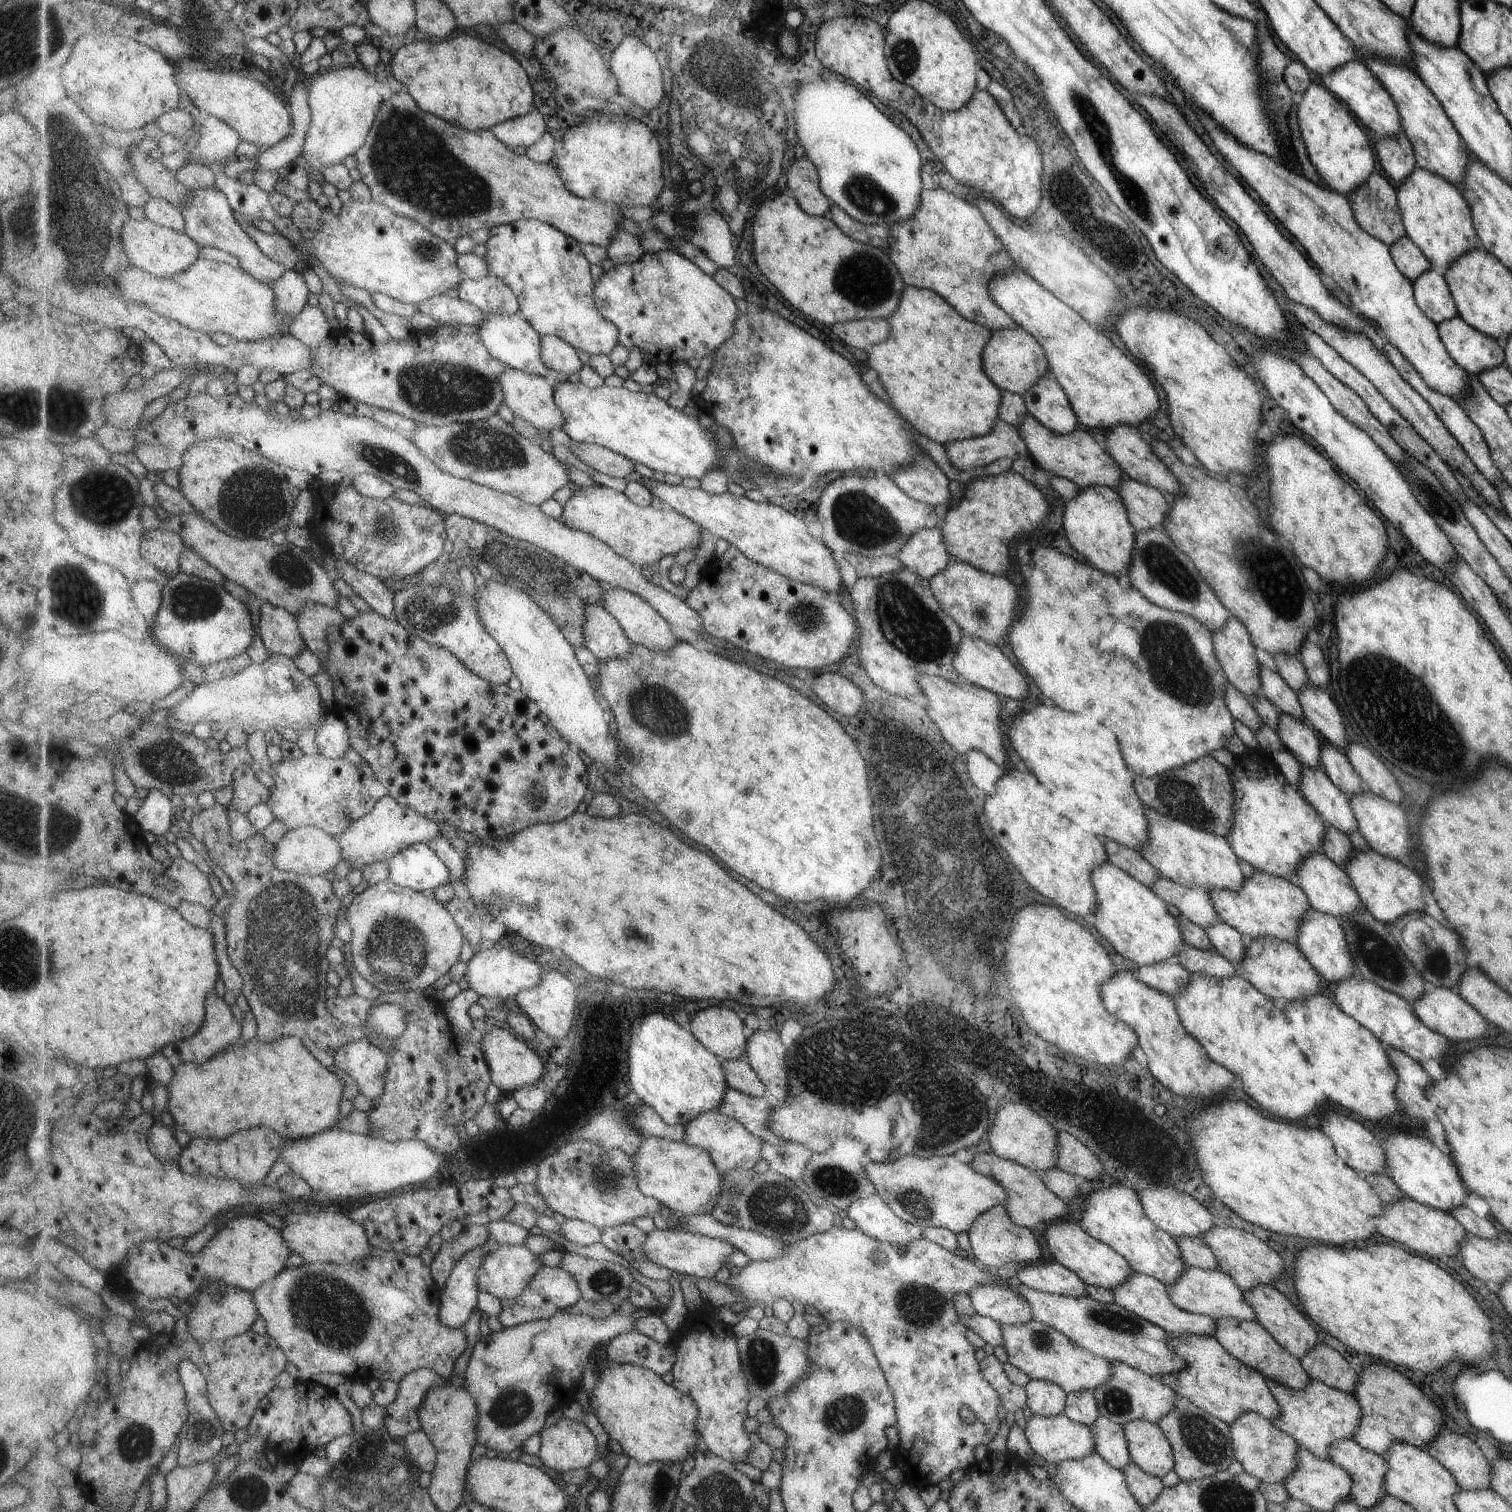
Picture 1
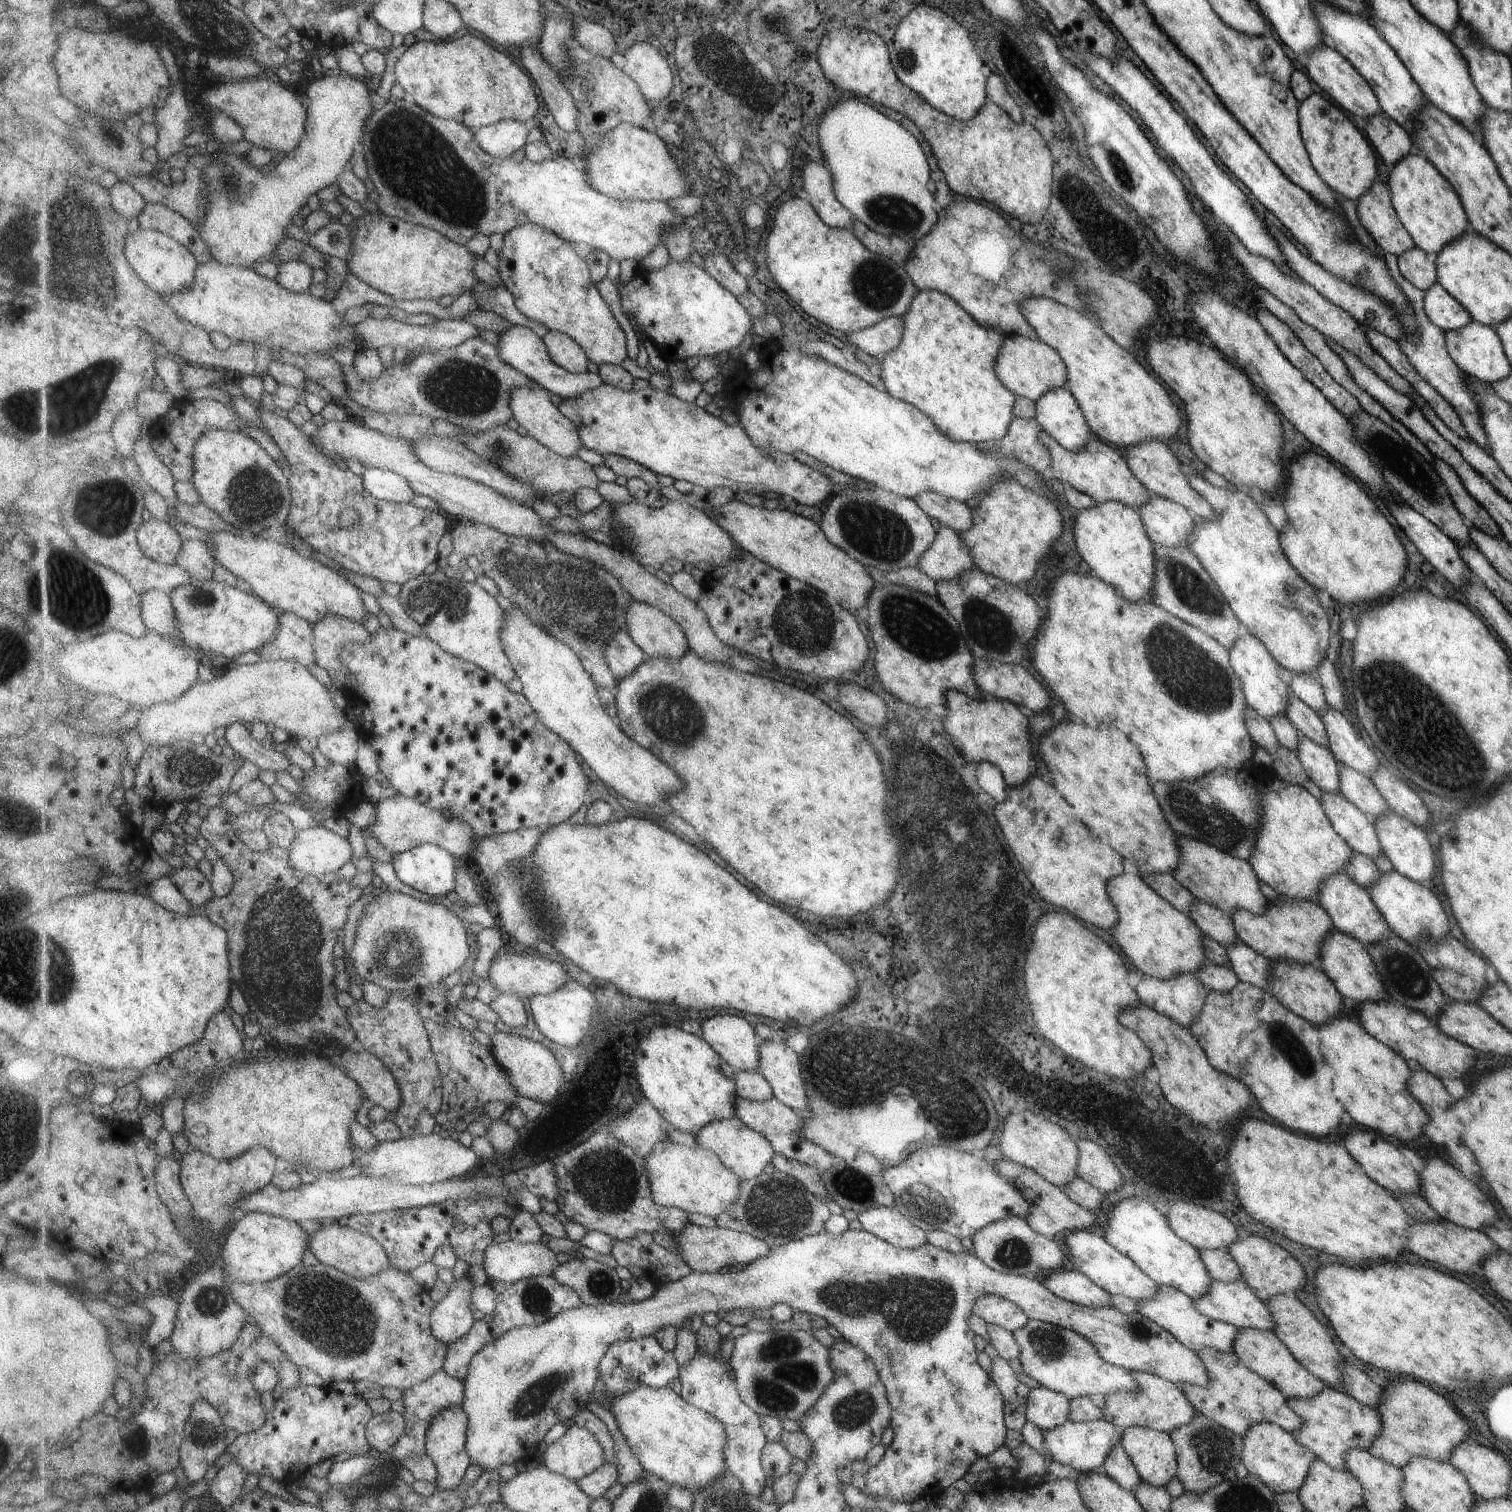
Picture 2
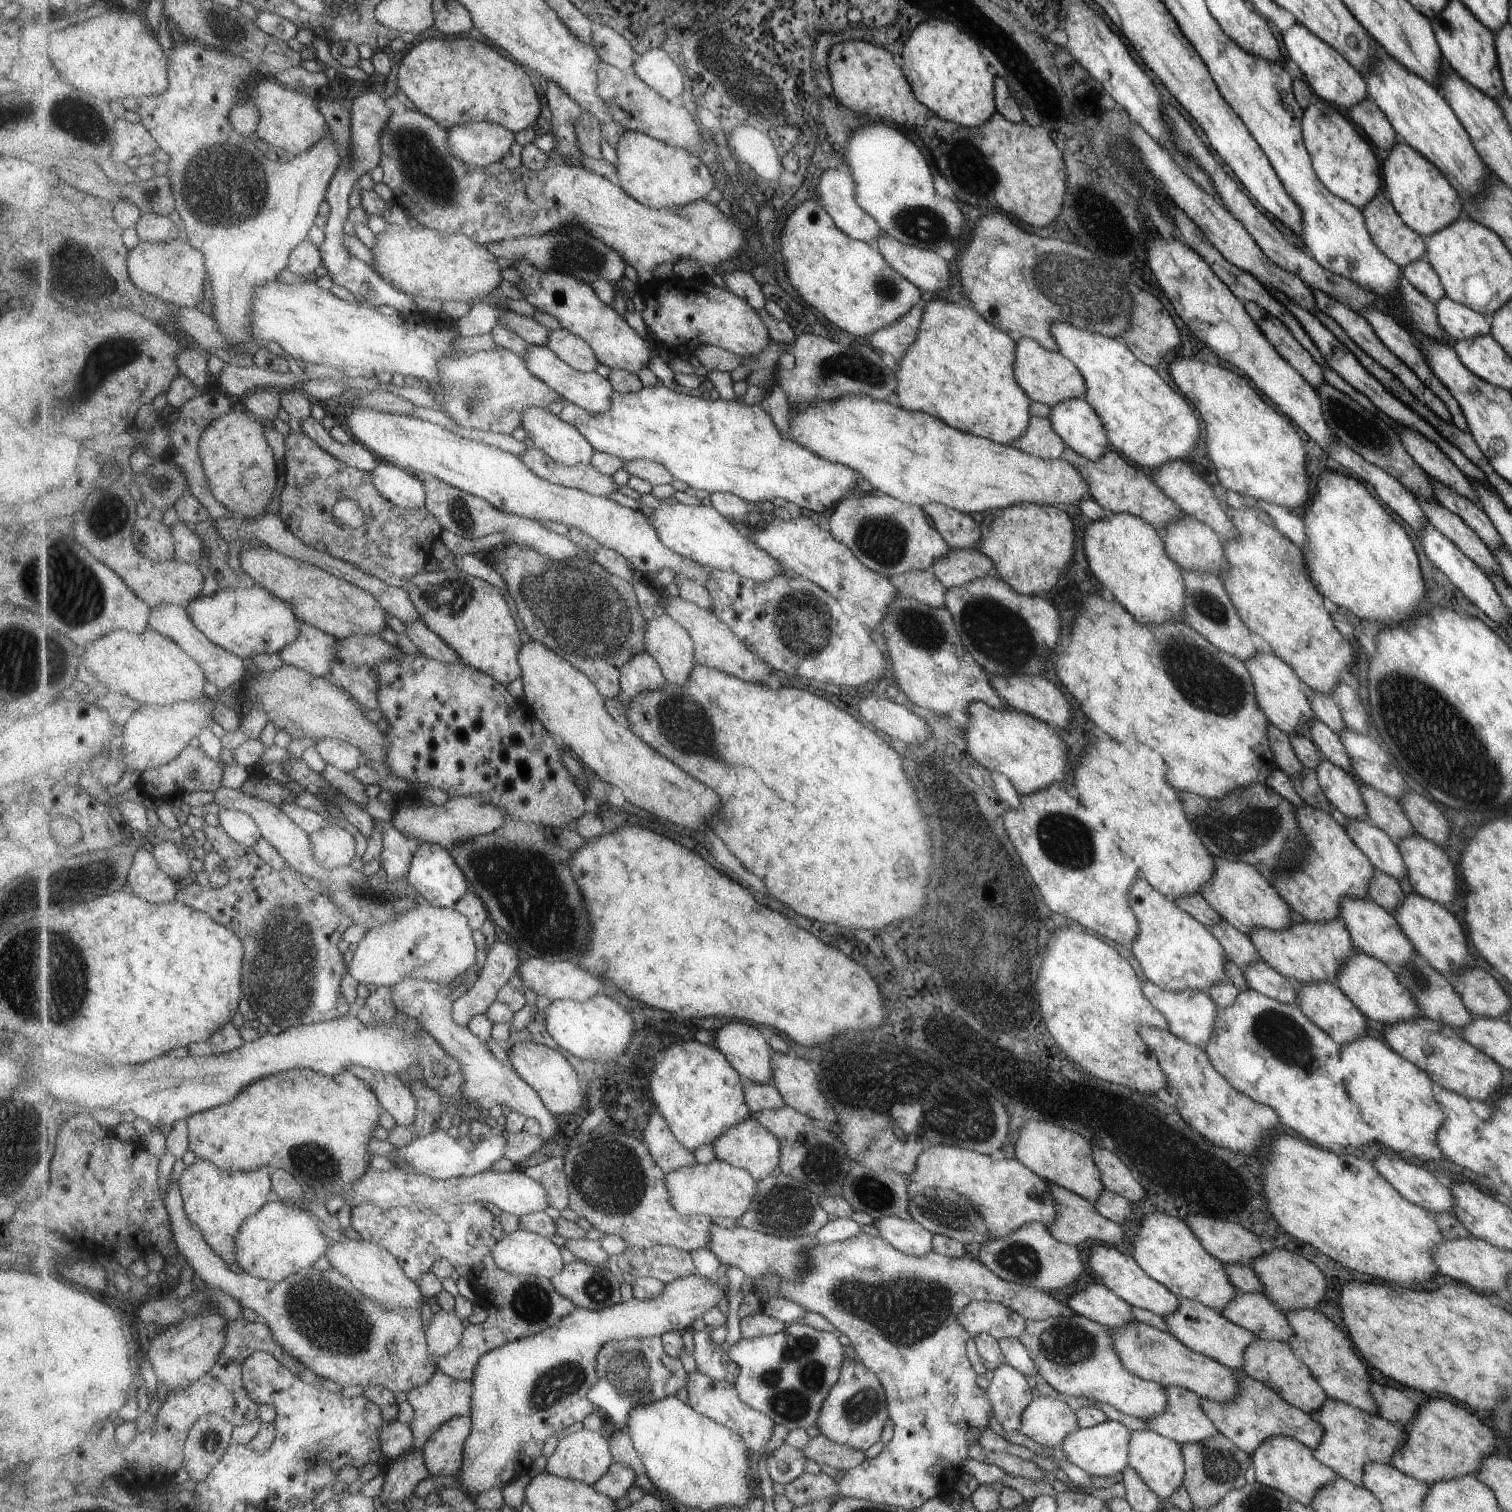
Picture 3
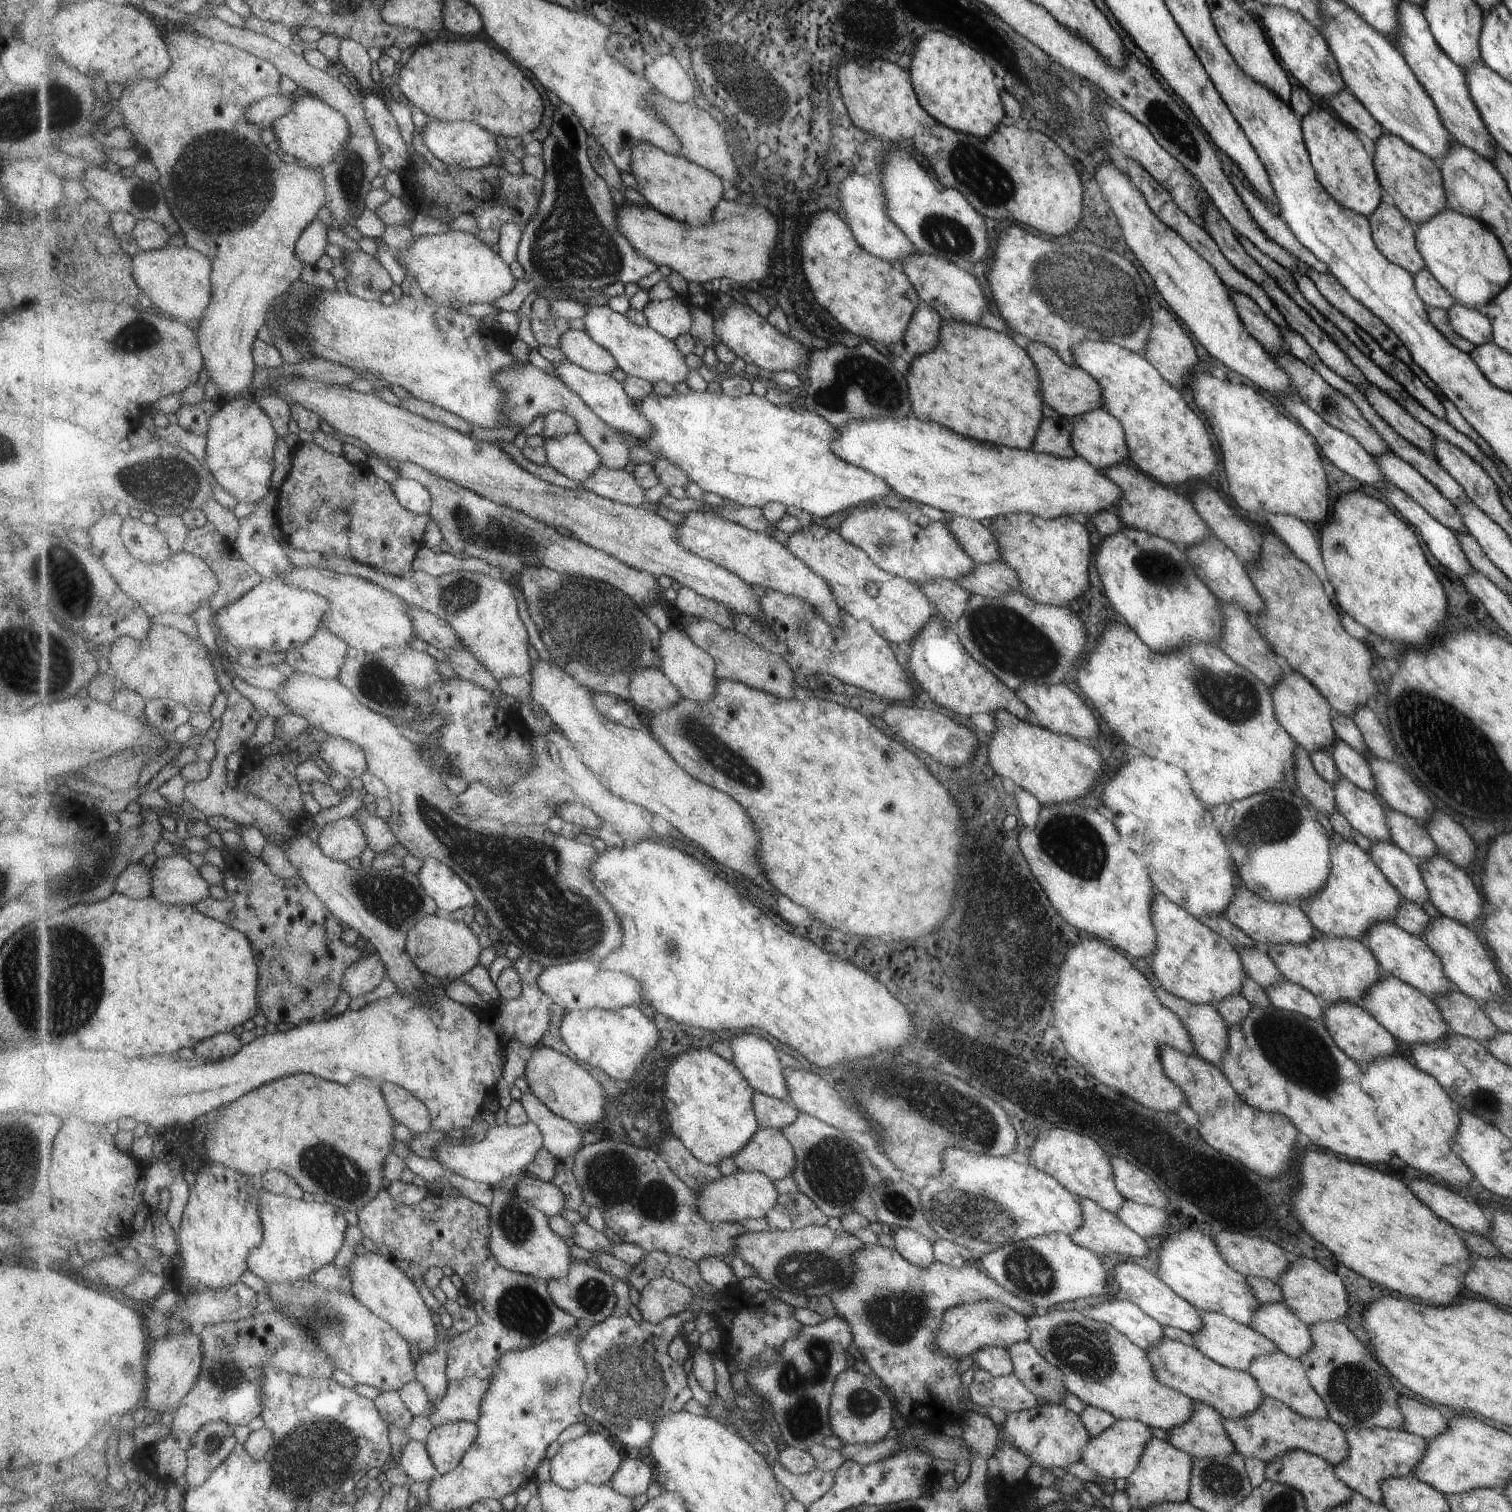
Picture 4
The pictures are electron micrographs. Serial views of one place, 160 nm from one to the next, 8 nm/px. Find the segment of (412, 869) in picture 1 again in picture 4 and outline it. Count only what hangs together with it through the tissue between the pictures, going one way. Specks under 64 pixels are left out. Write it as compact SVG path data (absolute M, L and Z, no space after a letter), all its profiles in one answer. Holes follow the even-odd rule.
M435 857L424 858L418 875L427 892L437 901L439 910L447 915L477 903L473 889L463 877Z

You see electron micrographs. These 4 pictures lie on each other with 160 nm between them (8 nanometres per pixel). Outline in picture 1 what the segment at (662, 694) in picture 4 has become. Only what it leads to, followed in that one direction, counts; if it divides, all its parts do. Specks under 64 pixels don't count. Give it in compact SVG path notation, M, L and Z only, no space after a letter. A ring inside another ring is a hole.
M599 603L586 608L584 637L585 646L601 661L628 656L633 644L619 620Z

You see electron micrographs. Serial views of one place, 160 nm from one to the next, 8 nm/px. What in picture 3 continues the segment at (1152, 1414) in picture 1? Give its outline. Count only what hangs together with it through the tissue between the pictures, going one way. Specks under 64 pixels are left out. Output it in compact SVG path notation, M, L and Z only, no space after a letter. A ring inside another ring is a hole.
M1163 1386L1166 1407L1163 1412L1146 1418L1147 1429L1183 1443L1197 1442L1219 1433L1202 1411L1201 1398L1183 1387Z

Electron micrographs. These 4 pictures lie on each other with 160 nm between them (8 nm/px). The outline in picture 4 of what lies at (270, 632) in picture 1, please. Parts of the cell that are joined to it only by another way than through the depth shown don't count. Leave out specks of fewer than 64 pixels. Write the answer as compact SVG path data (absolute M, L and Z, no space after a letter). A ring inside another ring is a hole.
M321 626L303 646L286 653L285 662L296 671L334 679L342 671L350 648L346 640Z

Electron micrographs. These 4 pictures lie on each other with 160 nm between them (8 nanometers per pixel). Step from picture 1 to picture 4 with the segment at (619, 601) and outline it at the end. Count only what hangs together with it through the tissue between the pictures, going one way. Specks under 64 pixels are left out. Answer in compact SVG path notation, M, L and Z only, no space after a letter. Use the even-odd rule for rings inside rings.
M670 624L668 629L662 633L658 649L661 655L660 668L679 689L683 697L704 701L715 694L718 679L716 678L717 665L714 656L695 644L695 641L684 629Z

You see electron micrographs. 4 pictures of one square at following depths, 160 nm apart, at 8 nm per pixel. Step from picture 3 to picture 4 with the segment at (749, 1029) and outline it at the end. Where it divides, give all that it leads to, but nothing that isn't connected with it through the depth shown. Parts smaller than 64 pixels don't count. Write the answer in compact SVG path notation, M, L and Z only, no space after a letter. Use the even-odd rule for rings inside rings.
M753 1031L742 1032L731 1040L731 1046L733 1062L756 1092L791 1102L786 1067L779 1058L777 1048L767 1038Z

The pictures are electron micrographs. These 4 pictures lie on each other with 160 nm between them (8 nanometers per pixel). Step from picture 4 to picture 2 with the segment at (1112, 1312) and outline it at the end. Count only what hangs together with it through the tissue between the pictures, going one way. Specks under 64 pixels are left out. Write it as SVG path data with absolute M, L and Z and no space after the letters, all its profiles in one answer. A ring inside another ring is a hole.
M1059 1269L1042 1278L1040 1283L1055 1296L1063 1300L1085 1305L1089 1308L1110 1305L1109 1293L1095 1286L1083 1273L1075 1270Z

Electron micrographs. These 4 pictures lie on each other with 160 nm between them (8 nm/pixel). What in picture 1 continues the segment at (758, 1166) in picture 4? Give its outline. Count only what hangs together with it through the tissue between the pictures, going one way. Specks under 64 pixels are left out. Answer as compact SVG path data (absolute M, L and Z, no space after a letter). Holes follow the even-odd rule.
M721 1111L704 1112L685 1126L686 1135L683 1141L691 1146L707 1149L722 1174L733 1169L751 1169L762 1158L764 1140L755 1136L737 1119L724 1115Z

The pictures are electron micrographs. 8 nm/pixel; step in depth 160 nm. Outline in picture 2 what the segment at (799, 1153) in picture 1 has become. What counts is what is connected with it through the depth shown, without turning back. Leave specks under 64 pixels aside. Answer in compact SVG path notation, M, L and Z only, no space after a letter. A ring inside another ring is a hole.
M775 1153L773 1155L772 1165L775 1170L792 1176L803 1182L803 1184L806 1184L806 1187L821 1200L832 1200L828 1194L828 1190L825 1188L825 1184L823 1184L818 1168L798 1160L793 1160L781 1153Z

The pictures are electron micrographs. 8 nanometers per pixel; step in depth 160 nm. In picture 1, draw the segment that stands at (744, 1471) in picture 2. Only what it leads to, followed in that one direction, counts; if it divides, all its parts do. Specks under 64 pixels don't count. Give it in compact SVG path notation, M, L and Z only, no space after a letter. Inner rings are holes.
M704 1302L698 1309L687 1310L688 1317L679 1328L684 1333L679 1340L677 1360L671 1370L672 1384L698 1402L700 1415L696 1424L709 1448L732 1463L749 1463L751 1434L745 1430L745 1420L752 1392L743 1372L739 1339L733 1334L732 1326L713 1319L714 1309L717 1308Z

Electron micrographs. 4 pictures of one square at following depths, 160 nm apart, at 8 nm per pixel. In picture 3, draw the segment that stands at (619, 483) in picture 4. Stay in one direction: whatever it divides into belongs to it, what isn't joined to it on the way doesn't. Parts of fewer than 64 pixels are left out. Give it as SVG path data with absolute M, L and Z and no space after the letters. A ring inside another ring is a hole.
M535 445L518 456L537 476L556 485L565 485L574 489L583 489L595 496L604 497L615 492L619 485L610 476L599 472L591 464L579 463L567 466L557 462L542 448Z

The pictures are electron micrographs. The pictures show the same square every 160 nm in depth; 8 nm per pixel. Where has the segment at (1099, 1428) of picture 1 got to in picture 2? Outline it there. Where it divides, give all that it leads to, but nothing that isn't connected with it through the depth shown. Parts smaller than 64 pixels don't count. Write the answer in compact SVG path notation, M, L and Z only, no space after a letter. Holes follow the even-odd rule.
M1120 1443L1111 1447L1109 1454L1103 1459L1101 1471L1131 1492L1133 1487L1141 1481L1131 1459Z

